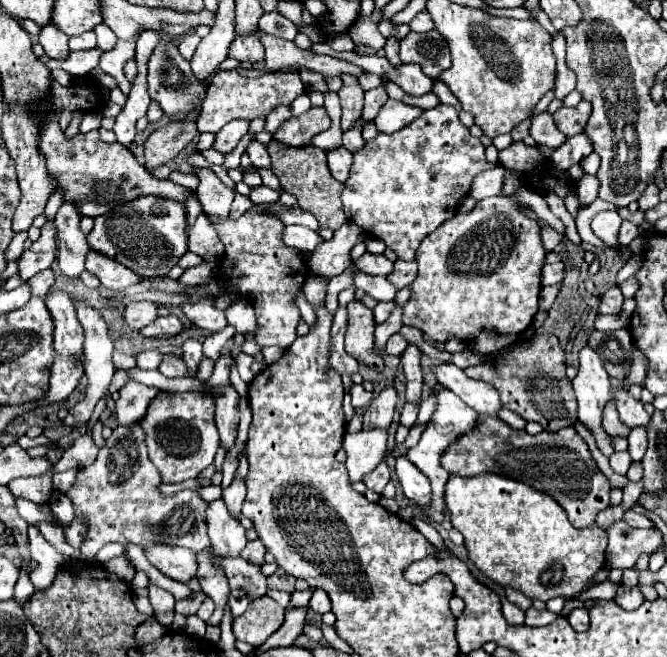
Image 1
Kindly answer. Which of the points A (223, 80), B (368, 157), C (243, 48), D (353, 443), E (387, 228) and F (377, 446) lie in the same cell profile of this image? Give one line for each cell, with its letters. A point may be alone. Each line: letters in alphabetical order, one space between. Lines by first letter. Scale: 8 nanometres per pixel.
A
B E
C
D F

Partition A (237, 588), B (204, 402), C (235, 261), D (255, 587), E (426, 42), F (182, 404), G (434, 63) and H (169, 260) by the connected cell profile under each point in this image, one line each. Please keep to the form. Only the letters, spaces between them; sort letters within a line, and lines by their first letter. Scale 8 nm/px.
A D
B F
C
E G
H

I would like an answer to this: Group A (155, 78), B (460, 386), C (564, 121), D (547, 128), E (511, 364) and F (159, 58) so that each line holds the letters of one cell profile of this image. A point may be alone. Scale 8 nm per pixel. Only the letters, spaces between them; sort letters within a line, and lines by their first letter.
A F
B
C
D
E

